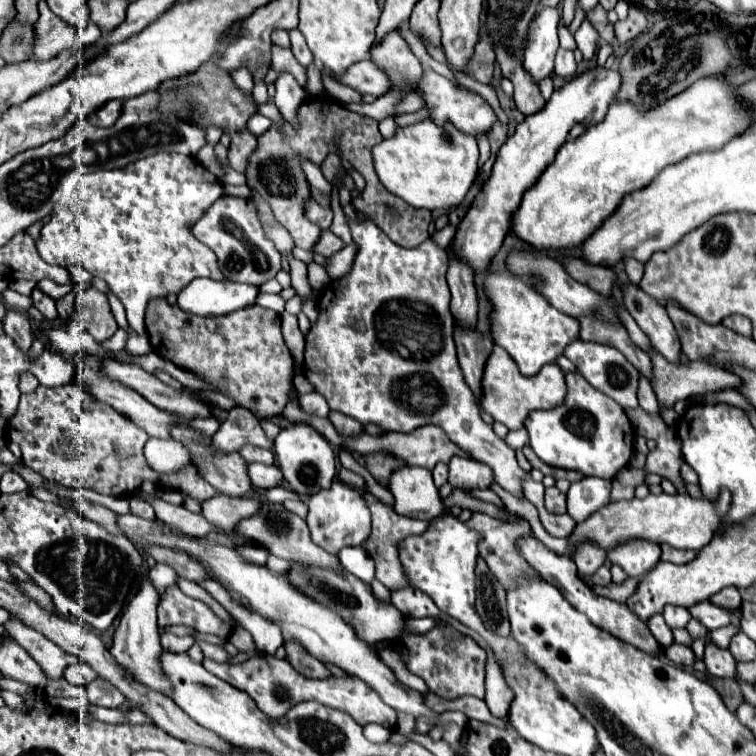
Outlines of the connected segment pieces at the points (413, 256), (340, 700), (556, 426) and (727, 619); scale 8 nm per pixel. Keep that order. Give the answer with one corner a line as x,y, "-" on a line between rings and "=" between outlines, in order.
347,219
347,225
357,245
351,271
333,281
319,295
319,317
305,335
305,363
303,375
319,391
331,409
355,417
363,425
377,423
385,431
413,431
423,425
439,425
447,437
473,459
489,465
497,483
523,499
523,479
527,473
519,467
515,451
499,439
491,425
481,419
481,407
467,387
457,361
457,347
453,341
453,315
449,311
449,287
447,287
447,253
431,239
415,249
403,249
393,243
375,223
=
205,657
203,665
209,673
217,675
219,679
231,683
233,687
239,687
241,691
247,691
255,699
259,709
271,719
281,719
295,703
315,699
327,707
347,711
351,717
357,719
359,725
379,723
387,729
395,729
397,725
397,713
391,711
391,707
383,705
379,695
375,695
375,691
371,691
371,687
367,687
367,683
363,683
355,675
345,675
345,677
331,675
327,679
307,679
303,675
297,675
297,671
293,671
293,667
285,659
275,659
275,657
269,657
269,661
265,657
255,657
245,663
237,663
237,665
217,663
=
567,373
567,397
565,401
549,411
531,411
525,427
529,431
529,445
541,461
551,467
583,473
585,477
613,479
633,455
635,429
627,419
623,407
611,397
595,391
583,375
=
709,601
705,603
699,603
695,607
689,607
691,615
695,619
699,619
709,631
711,629
717,629
717,627
727,627
727,625
733,625
733,627
741,627
741,609
725,609
725,607
717,607

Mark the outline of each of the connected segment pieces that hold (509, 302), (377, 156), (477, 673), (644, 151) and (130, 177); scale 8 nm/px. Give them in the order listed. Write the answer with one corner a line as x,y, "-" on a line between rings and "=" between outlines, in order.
491,273
485,281
485,291
495,307
491,329
495,343
507,349
525,377
533,377
543,365
555,363
557,357
563,355
565,347
579,339
579,321
551,307
551,303
541,293
527,287
521,279
507,277
507,273
=
431,119
399,127
395,137
373,147
375,171
381,183
413,207
449,209
457,207
479,173
479,149
473,135
459,131
453,123
437,125
=
435,627
421,635
421,649
415,649
415,641
419,635
407,635
405,647
409,649
409,663
407,669
419,675
429,689
445,699
457,699
461,695
473,695
483,699
485,697
485,663
487,653
481,645
477,645
471,637
459,635
451,631
451,627
441,629
=
711,77
695,81
687,91
675,95
675,99
667,99
655,107
655,111
635,111
631,103
611,105
605,119
597,125
591,125
581,137
573,141
565,141
555,155
555,161
541,173
541,177
523,193
523,201
519,209
511,217
511,231
537,251
561,251
573,249
587,239
591,231
615,207
619,207
619,199
623,195
645,187
655,179
663,167
671,163
679,163
693,153
715,151
723,147
731,137
739,135
749,123
749,111
743,103
735,99
735,87
727,83
725,77
=
157,153
153,157
129,163
123,169
85,173
69,201
57,207
51,219
41,229
37,251
51,265
59,265
63,269
81,265
93,277
101,277
103,281
107,281
109,289
123,303
129,325
139,335
147,335
145,311
151,299
179,293
197,277
229,281
219,269
217,255
207,245
199,243
191,233
191,227
221,195
223,185
219,183
219,179
209,173
197,159
181,153

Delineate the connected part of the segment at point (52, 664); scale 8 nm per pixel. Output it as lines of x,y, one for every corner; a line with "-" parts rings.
11,615
7,623
3,623
5,631
11,633
11,637
39,663
45,675
63,675
63,669
69,665
75,665
79,657
63,651
57,643
47,639
41,631
33,629
27,623
21,623
19,617

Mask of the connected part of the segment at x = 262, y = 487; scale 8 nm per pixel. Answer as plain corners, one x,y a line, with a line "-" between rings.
251,463
249,477
257,491
267,491
271,487
279,487
285,481
279,465
263,465
263,463

